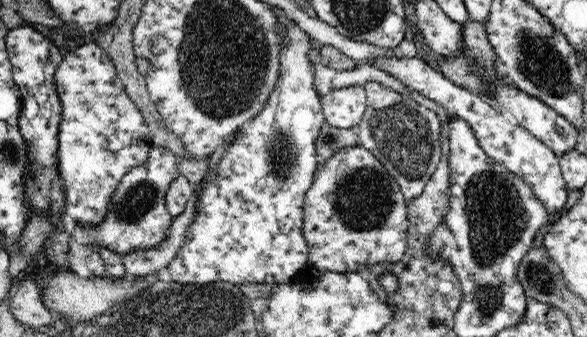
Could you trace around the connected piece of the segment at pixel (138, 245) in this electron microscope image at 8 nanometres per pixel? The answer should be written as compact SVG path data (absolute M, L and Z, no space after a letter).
M153 145L143 165L131 167L121 179L117 190L111 195L109 210L99 225L80 225L71 232L71 237L82 245L109 248L113 253L125 254L135 250L149 249L166 238L172 215L165 203L167 189L180 177L179 162L172 150Z

